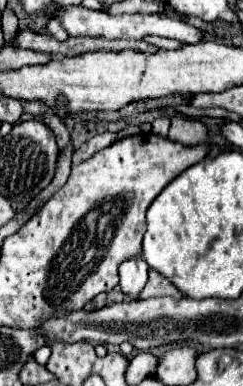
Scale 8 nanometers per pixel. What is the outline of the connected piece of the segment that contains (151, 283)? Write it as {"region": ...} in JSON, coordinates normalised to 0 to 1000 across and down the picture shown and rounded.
{"region":[[[617,697],[617,723],[601,733],[601,744],[584,749],[576,759],[576,775],[609,775],[609,769],[675,769],[675,764],[700,764],[716,775],[749,775],[757,764],[675,718],[658,712],[650,702]]]}

